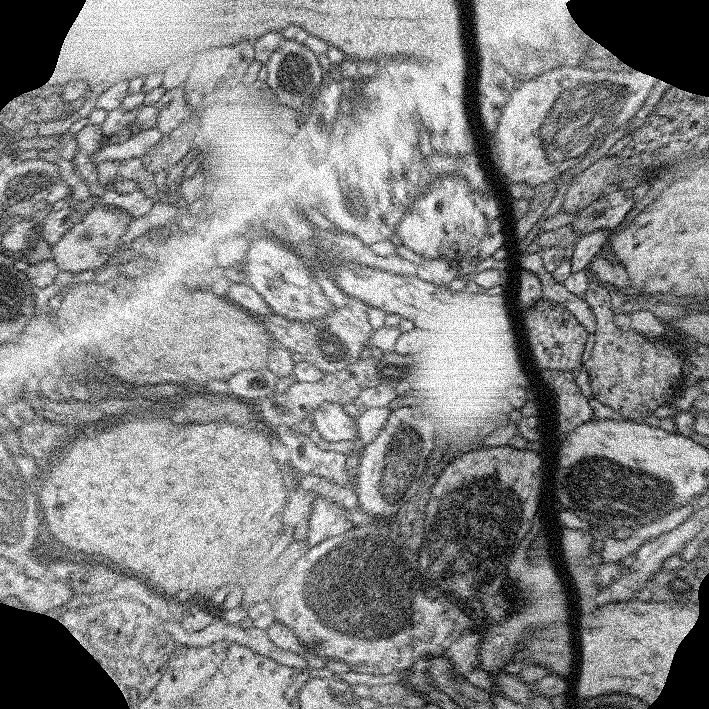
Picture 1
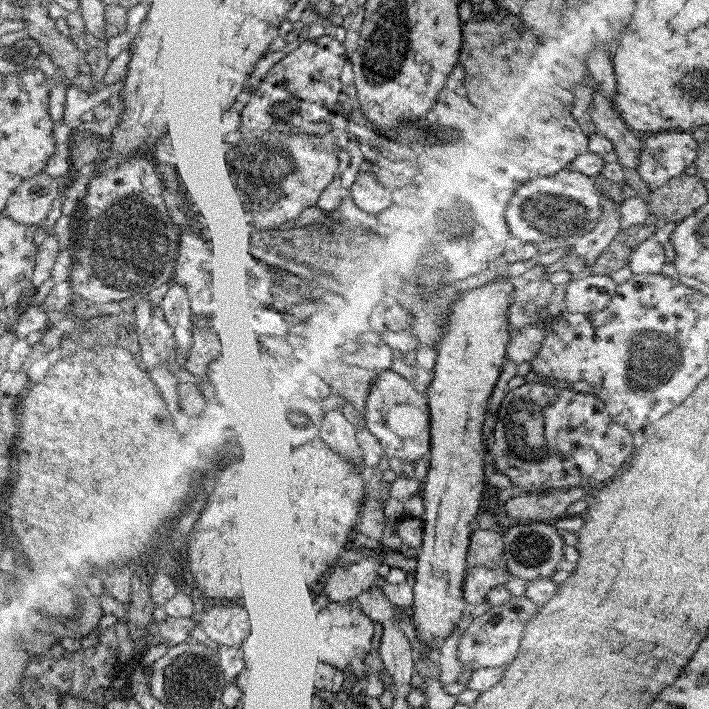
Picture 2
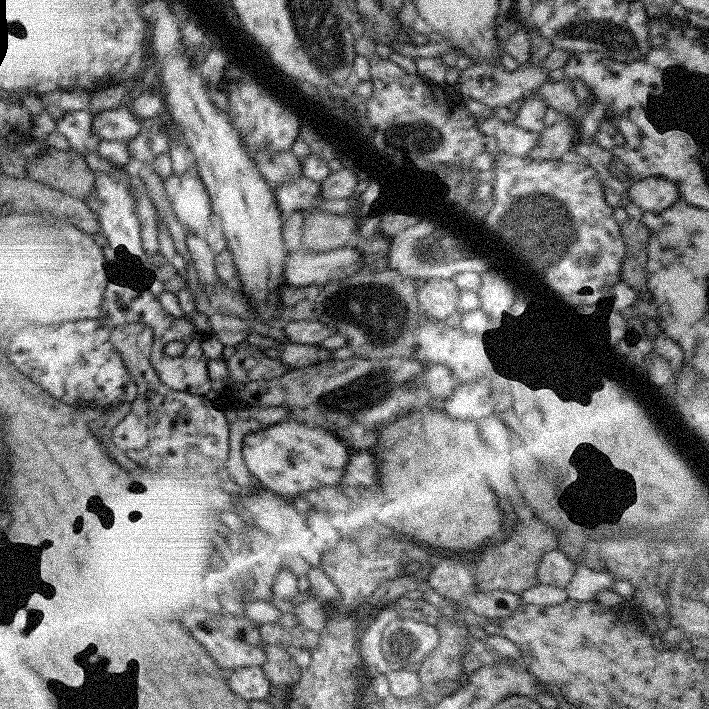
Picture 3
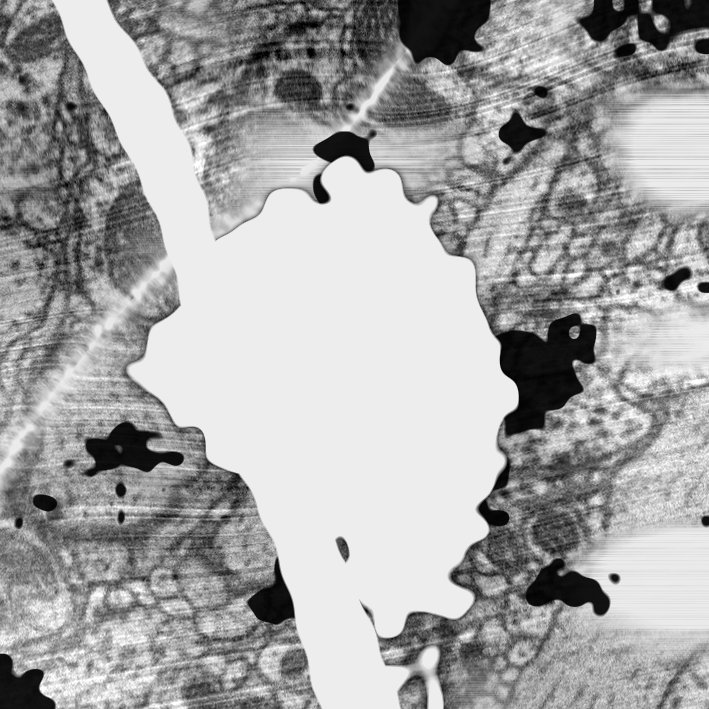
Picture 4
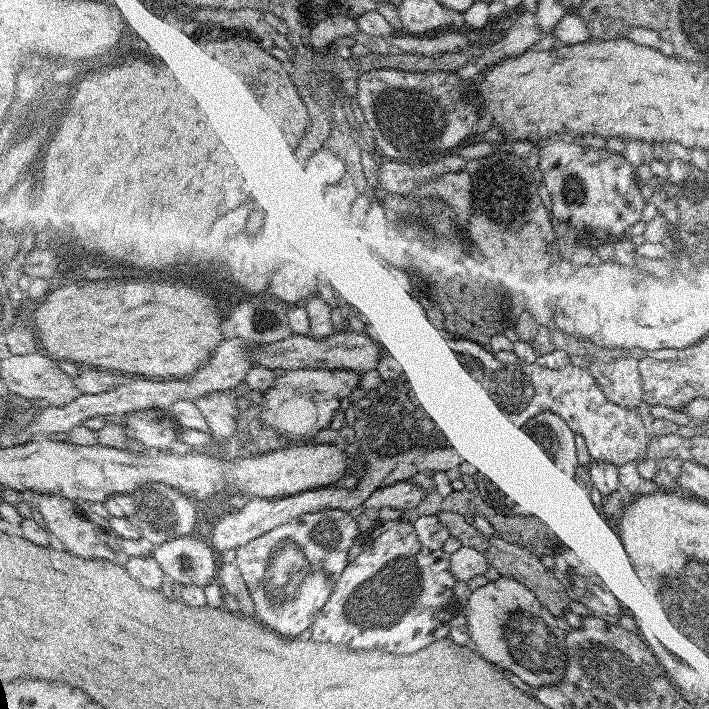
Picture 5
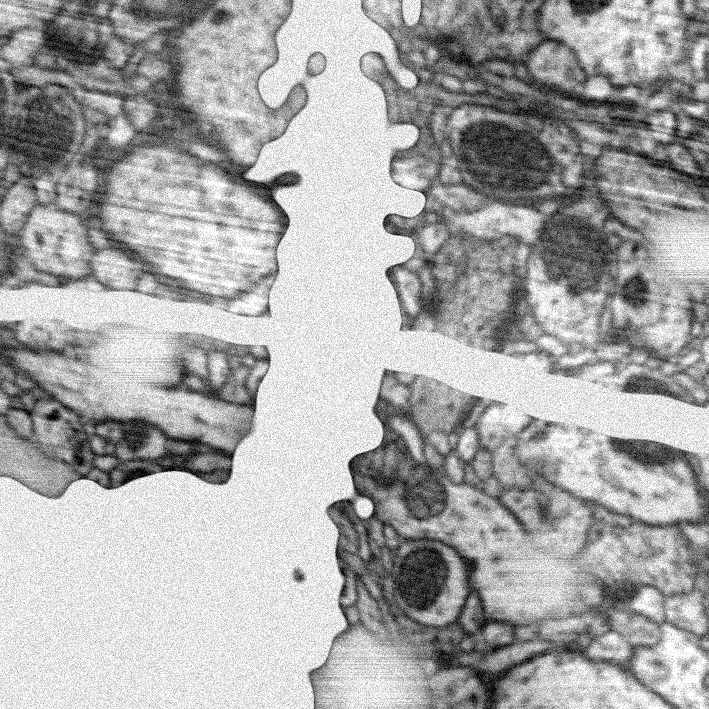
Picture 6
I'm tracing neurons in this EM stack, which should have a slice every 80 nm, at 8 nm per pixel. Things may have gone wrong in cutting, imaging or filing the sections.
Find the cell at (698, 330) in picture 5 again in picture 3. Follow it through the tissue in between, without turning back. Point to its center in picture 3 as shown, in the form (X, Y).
(283, 5)

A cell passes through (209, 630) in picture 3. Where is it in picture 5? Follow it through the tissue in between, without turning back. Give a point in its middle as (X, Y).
(77, 528)

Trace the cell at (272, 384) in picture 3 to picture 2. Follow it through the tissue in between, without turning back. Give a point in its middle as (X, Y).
(353, 383)

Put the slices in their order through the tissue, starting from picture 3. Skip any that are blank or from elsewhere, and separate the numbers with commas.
3, 4, 1, 2, 6, 5

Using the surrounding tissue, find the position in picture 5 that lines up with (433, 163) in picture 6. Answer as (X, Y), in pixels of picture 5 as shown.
(352, 145)

